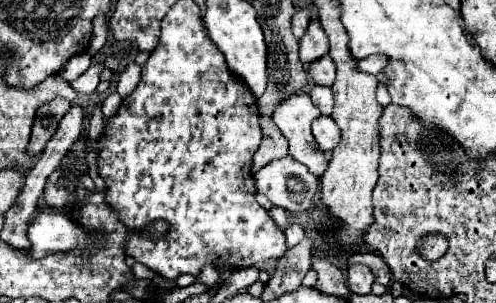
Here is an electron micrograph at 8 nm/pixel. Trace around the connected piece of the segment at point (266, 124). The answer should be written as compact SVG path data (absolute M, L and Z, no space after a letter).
M260 117L260 127L264 133L264 139L262 139L258 151L254 153L252 173L260 171L262 165L270 163L272 159L280 159L280 157L288 155L288 139L272 123L272 117Z

